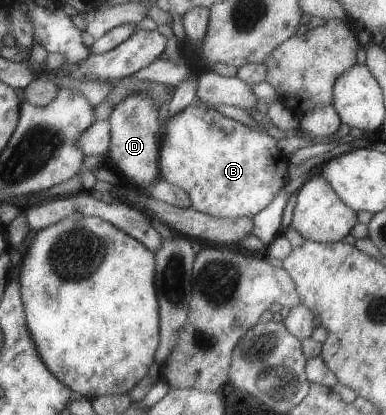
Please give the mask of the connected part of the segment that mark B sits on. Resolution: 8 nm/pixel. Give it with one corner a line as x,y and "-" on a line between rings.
187,104
174,116
166,117
160,138
158,168
160,178
180,187
188,195
190,206
214,218
253,217
284,187
287,179
288,156
277,148
276,140
267,133
253,131
217,112
215,108

